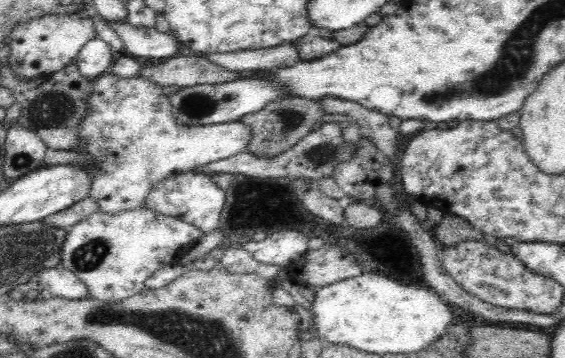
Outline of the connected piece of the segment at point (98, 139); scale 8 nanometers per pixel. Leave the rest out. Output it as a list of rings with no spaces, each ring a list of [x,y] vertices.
[[[109,70],[91,83],[85,115],[77,129],[79,145],[71,150],[89,154],[93,159],[91,167],[85,163],[77,166],[91,178],[87,198],[97,202],[99,212],[115,215],[146,207],[144,203],[153,184],[227,159],[241,152],[251,139],[249,128],[241,122],[185,125],[175,119],[165,89],[139,73],[123,79]]]

